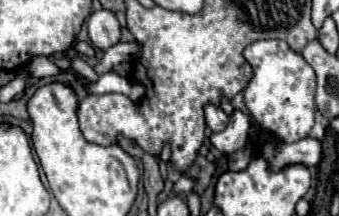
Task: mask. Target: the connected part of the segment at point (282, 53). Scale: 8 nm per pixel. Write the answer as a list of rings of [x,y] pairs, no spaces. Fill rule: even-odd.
[[[266,39],[248,45],[244,57],[254,67],[254,77],[244,89],[244,101],[256,123],[284,143],[294,143],[308,137],[310,129],[314,127],[316,111],[314,69],[304,61],[302,55],[296,55],[284,41],[278,39]]]

